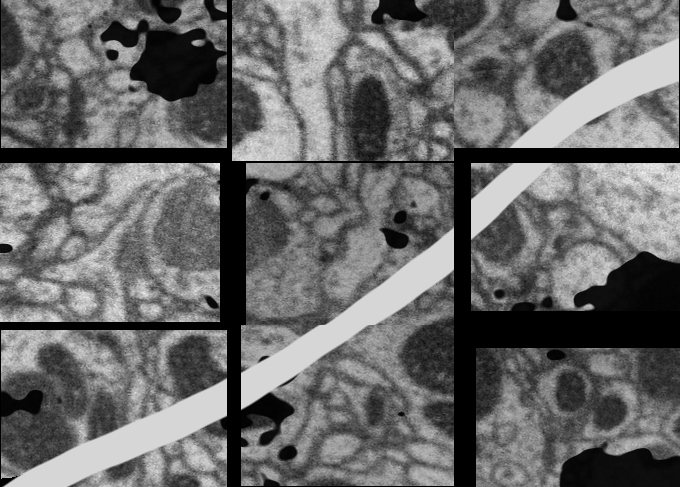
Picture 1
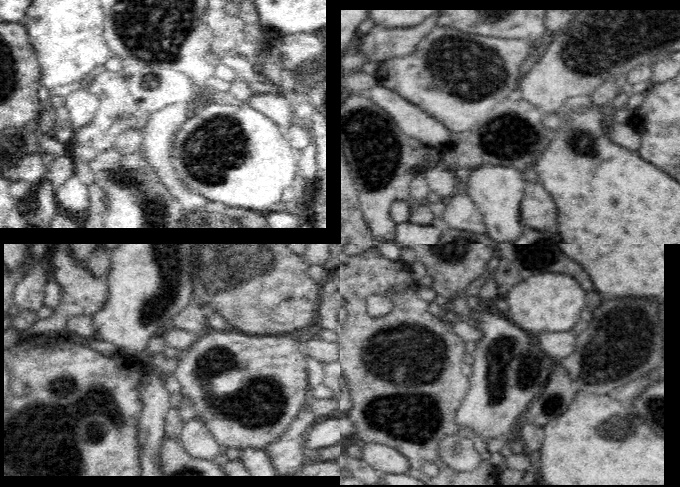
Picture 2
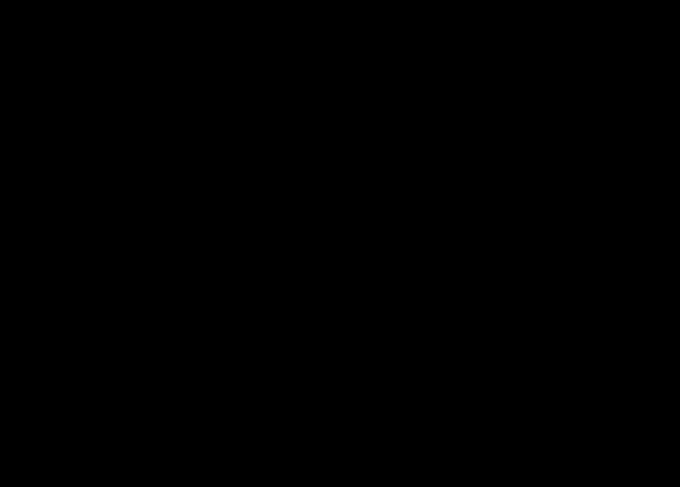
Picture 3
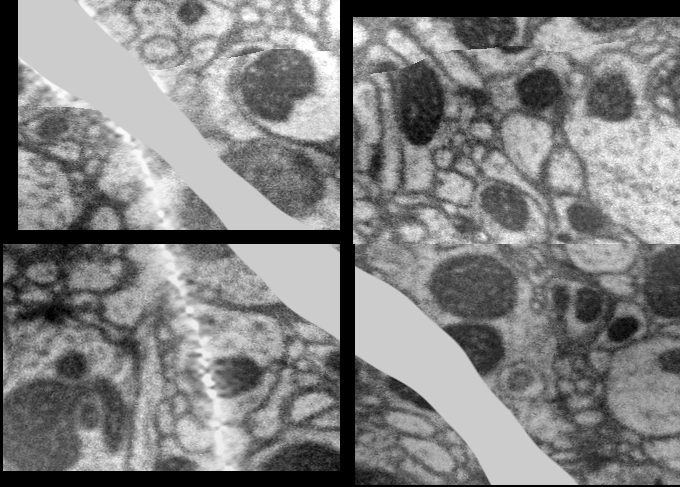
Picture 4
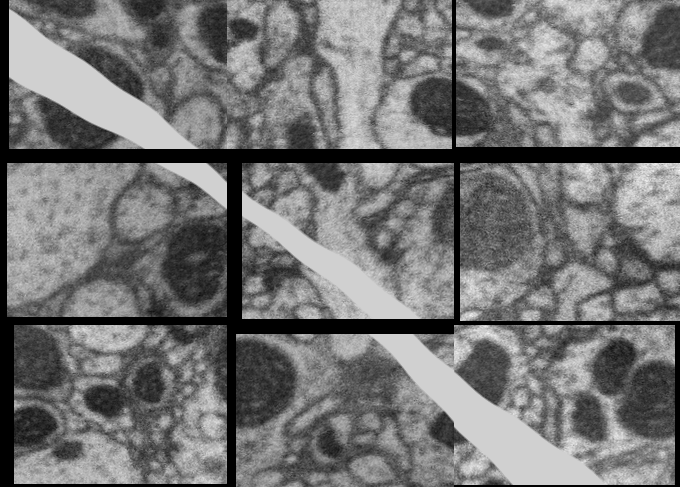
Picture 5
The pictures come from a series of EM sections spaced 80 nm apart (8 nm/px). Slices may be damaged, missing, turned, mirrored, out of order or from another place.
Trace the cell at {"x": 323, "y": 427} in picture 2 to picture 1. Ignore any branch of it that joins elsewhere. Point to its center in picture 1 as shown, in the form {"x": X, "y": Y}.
{"x": 338, "y": 448}

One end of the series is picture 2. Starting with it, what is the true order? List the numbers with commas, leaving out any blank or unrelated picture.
2, 4, 1, 5

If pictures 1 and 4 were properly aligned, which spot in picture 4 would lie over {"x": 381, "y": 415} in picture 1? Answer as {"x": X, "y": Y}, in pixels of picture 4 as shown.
{"x": 360, "y": 391}

